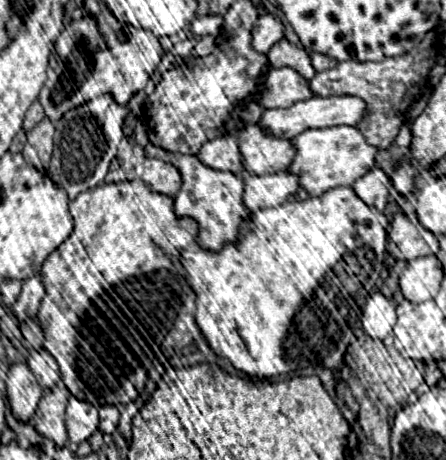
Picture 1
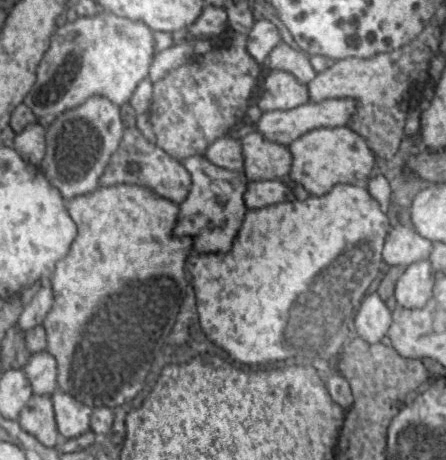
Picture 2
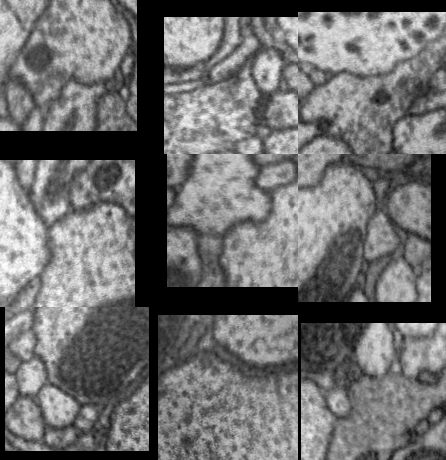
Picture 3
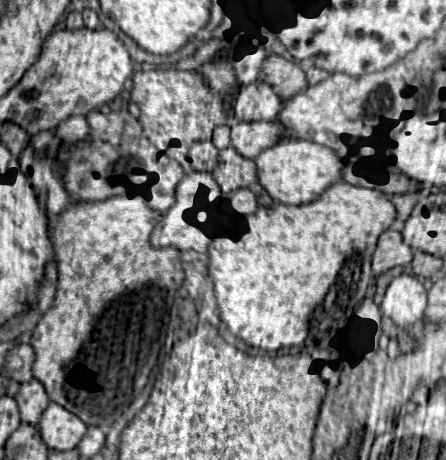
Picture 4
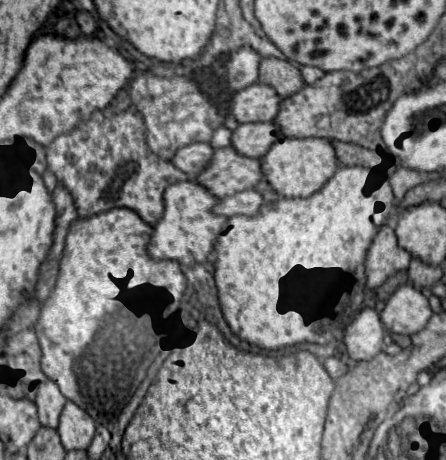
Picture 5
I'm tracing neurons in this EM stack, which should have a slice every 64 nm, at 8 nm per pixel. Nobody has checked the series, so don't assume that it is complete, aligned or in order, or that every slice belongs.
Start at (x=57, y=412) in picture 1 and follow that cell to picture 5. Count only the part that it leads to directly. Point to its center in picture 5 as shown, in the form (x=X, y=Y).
(x=46, y=453)

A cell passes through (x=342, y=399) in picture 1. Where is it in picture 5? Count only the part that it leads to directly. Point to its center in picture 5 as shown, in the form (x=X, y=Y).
(x=334, y=365)

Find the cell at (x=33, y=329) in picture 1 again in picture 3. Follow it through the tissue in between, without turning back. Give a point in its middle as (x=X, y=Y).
(x=22, y=346)

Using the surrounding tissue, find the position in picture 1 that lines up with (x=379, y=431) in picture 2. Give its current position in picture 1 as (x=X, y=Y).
(x=381, y=431)

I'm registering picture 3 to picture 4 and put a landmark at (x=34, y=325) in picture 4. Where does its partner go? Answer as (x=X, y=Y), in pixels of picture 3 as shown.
(x=35, y=310)

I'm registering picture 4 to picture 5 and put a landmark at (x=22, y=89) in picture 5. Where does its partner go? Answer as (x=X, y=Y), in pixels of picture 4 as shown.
(x=22, y=86)

